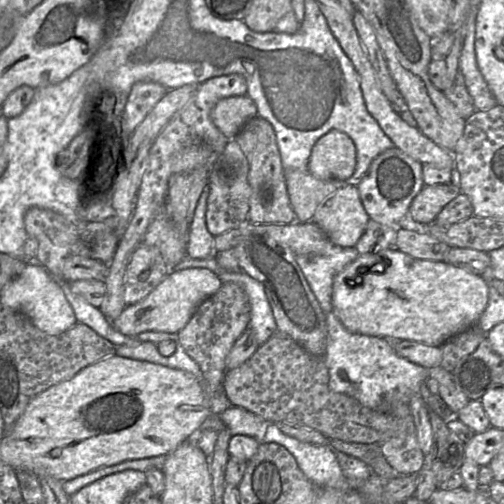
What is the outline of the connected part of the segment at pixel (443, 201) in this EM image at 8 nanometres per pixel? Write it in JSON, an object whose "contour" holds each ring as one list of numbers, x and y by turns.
{"contour":[[457,184,424,185,412,200,408,215,418,224,431,224,442,209,461,193]]}

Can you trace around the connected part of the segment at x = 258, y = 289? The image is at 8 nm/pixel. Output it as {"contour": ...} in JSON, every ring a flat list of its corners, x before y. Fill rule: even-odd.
{"contour":[[186,255,180,263,170,269,182,270,196,267,207,268,217,274,222,283,233,282,244,290,251,305,248,327,253,331,259,346,278,332,273,311,262,283,243,271,228,271,223,269,217,263,214,255,205,259,193,259]]}

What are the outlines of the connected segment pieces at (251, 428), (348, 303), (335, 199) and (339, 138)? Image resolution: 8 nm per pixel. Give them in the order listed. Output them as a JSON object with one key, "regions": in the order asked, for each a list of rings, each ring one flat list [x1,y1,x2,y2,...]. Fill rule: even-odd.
{"regions":[[[230,406,221,418,231,435,247,435,263,442,266,426,269,422,260,416,238,406]],[[388,248,376,253,359,254,354,261,345,266,334,277,332,290,333,312,349,332,383,337,388,340,412,340,430,346,441,346,447,340,465,331,466,329,477,327,477,322,486,309,488,300,489,288,481,275,471,273,463,268,456,267,444,261,431,261,413,258,397,248]],[[347,183,324,199,313,219,336,246,354,247,370,220,356,183]],[[330,130,313,146,308,170,319,179,351,181,356,163,353,140,342,131]]]}

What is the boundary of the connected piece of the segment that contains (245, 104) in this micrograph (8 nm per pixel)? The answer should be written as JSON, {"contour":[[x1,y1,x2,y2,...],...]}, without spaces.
{"contour":[[248,95,223,98,211,111,213,123,228,139,235,138,244,125,257,116,256,104]]}

